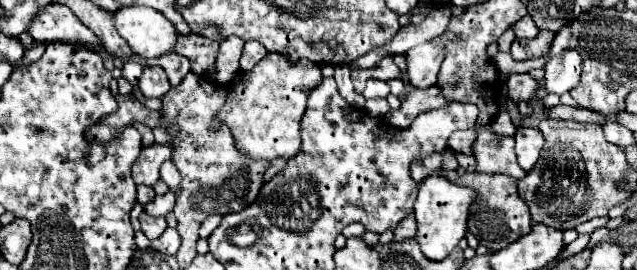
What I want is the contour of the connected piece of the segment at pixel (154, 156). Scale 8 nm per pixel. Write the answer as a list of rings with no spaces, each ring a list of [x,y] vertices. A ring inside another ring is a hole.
[[[154,143],[142,147],[138,159],[132,165],[132,179],[136,185],[154,185],[160,179],[160,167],[172,157],[170,143]]]

